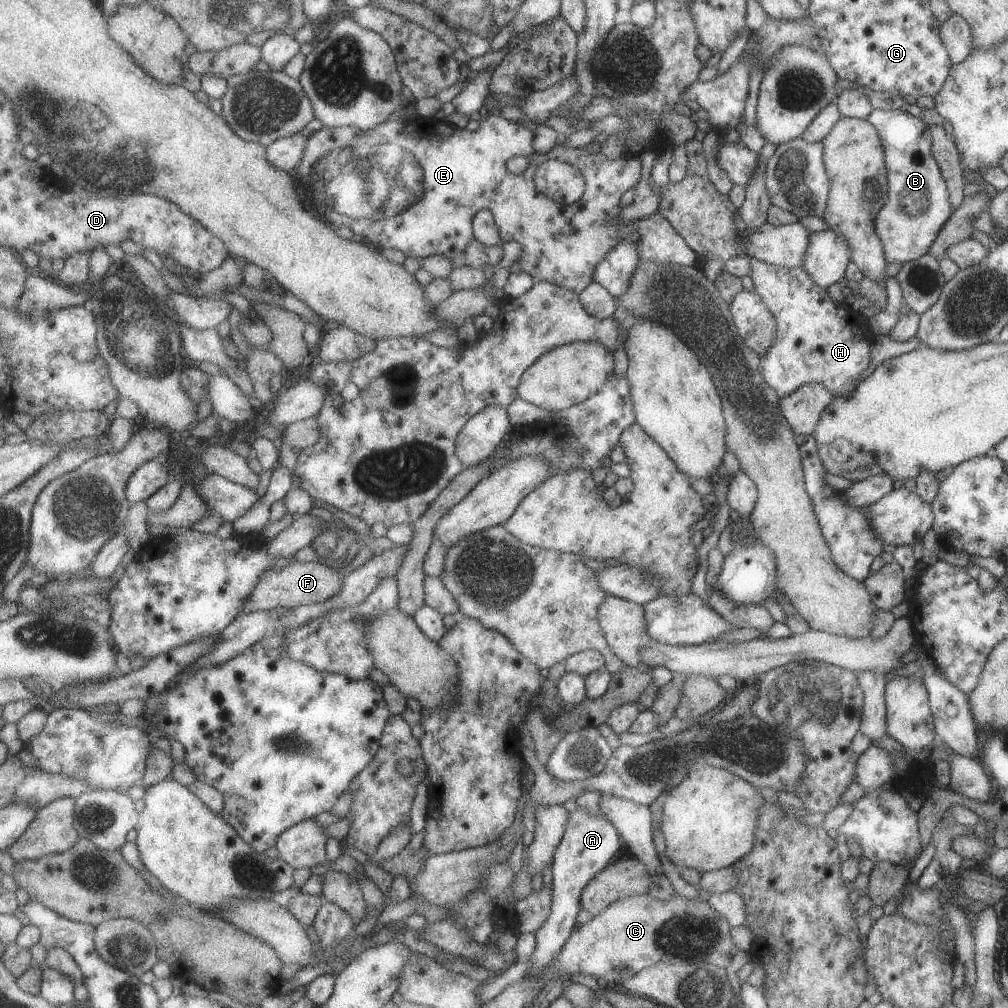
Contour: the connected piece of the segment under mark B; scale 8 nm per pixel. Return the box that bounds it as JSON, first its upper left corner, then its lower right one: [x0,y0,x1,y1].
[867,109,953,264]

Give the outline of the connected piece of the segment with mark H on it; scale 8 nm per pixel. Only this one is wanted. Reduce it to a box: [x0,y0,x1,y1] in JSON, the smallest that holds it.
[750,258,874,397]

